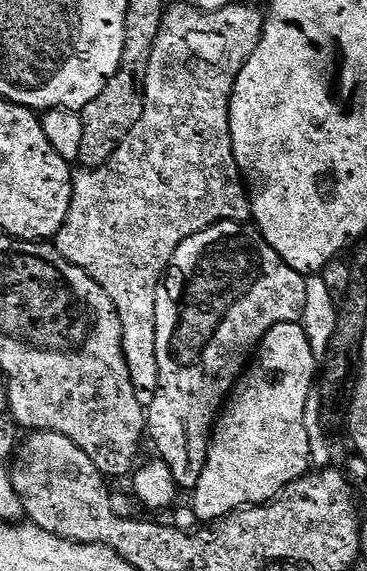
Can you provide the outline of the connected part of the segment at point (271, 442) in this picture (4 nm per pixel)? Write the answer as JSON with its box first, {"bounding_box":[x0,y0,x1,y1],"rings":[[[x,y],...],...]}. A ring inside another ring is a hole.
{"bounding_box":[190,323,317,522],"rings":[[[302,323],[297,324],[278,324],[273,326],[273,330],[269,330],[265,334],[259,346],[253,353],[253,359],[247,364],[245,371],[236,382],[230,396],[226,399],[226,403],[222,407],[222,411],[218,415],[218,419],[214,423],[214,428],[210,433],[210,444],[208,446],[208,456],[202,461],[204,470],[200,472],[199,481],[194,491],[190,493],[191,508],[195,511],[195,516],[199,522],[214,522],[222,520],[224,516],[230,516],[233,512],[238,512],[240,508],[249,508],[256,504],[266,504],[267,501],[275,499],[281,495],[285,488],[294,480],[301,479],[312,467],[310,456],[309,436],[305,432],[304,413],[305,402],[308,401],[309,394],[317,384],[317,363],[313,350],[310,349],[309,338],[303,329]]]}

